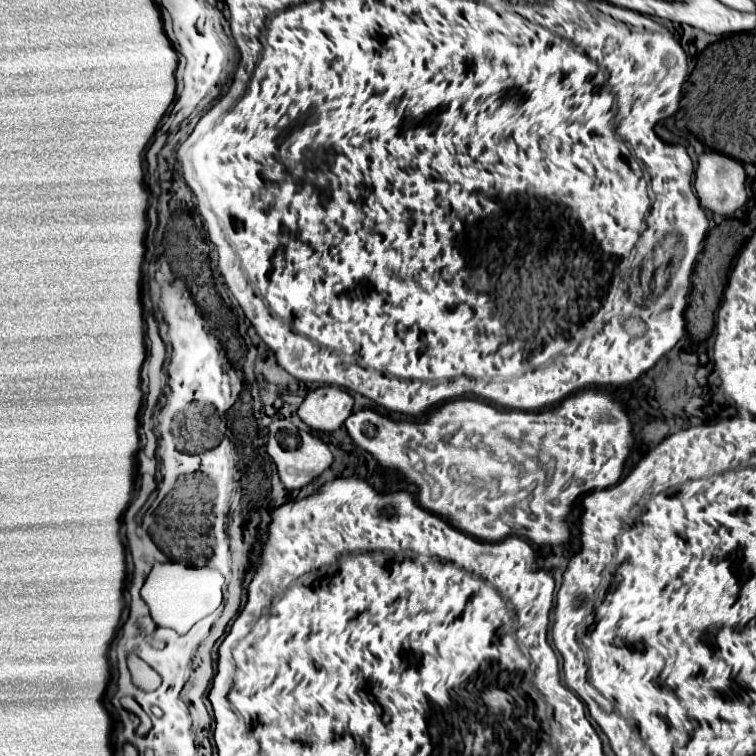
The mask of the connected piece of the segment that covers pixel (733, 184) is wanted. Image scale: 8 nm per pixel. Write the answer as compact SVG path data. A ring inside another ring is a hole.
M705 152L697 160L693 186L697 190L697 196L699 196L703 208L707 208L715 214L721 214L721 216L731 216L735 210L739 210L747 202L745 178L747 178L745 168L737 160L733 160L725 154L719 154L719 152Z

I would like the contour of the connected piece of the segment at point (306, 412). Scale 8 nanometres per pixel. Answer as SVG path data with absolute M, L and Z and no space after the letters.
M319 386L311 390L297 410L299 418L307 426L323 432L337 430L351 416L351 412L353 398L337 386Z

